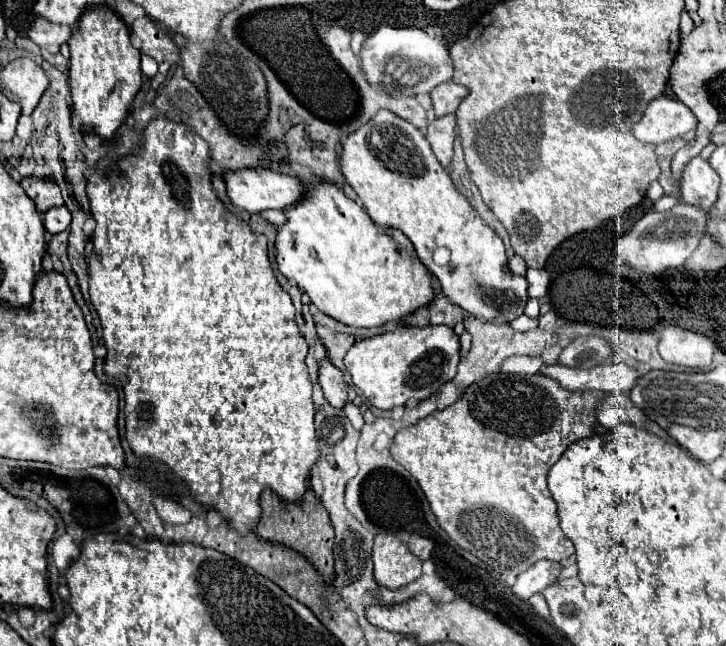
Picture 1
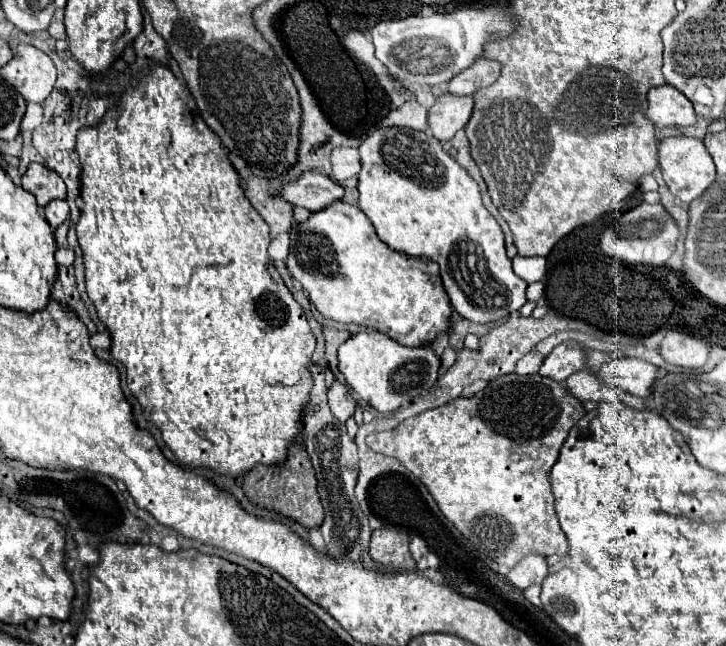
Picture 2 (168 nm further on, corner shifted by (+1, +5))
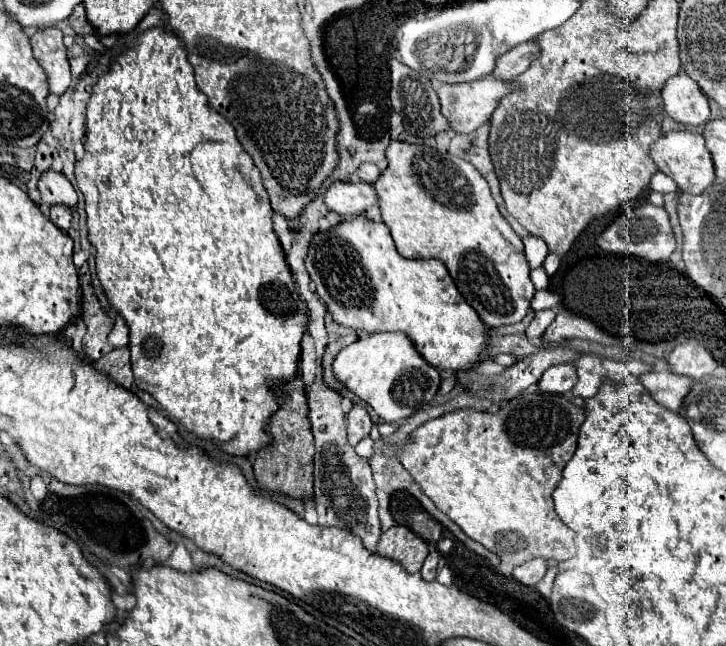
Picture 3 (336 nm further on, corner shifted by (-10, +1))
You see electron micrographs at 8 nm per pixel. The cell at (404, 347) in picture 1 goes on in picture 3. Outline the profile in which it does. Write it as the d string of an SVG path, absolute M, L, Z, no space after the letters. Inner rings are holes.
M372 333L366 339L358 339L352 345L344 347L336 359L334 359L334 373L336 377L350 389L354 391L362 401L366 401L378 415L380 419L394 423L394 421L402 421L410 415L414 415L418 409L426 407L434 395L438 393L440 387L440 373L436 367L432 367L426 359L420 357L416 345L412 345L412 339L404 337L404 333Z

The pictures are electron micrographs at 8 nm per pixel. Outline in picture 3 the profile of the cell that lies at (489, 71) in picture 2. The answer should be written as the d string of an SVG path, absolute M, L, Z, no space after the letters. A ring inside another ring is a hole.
M534 41L518 45L512 51L500 55L500 59L496 61L496 67L492 71L492 77L500 79L500 81L506 81L506 79L510 81L516 75L524 73L536 55L538 55L538 47Z

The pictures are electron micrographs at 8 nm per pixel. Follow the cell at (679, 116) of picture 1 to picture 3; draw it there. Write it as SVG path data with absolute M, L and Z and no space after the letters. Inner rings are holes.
M684 71L668 79L662 89L664 111L682 125L702 125L710 119L710 107L706 95L698 83L688 79Z

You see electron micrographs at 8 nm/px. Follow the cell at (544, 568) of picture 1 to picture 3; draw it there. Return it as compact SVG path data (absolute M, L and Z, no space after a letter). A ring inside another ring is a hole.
M538 557L538 559L532 559L532 561L516 567L514 569L514 579L518 579L524 585L536 585L536 583L542 581L542 577L546 575L546 571L548 571L546 559Z

